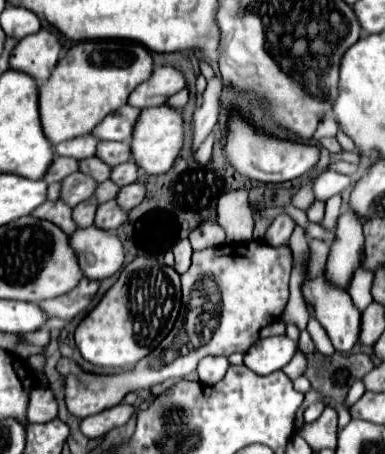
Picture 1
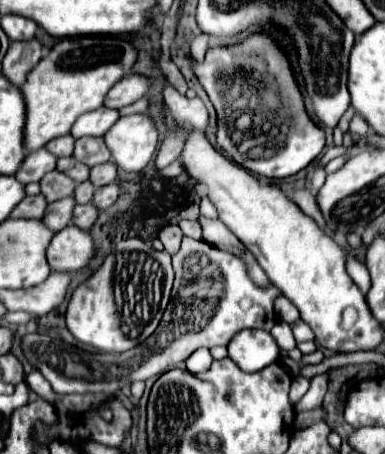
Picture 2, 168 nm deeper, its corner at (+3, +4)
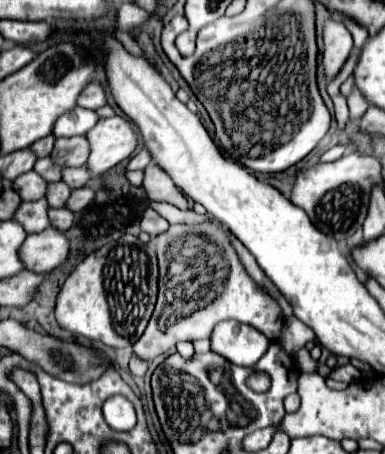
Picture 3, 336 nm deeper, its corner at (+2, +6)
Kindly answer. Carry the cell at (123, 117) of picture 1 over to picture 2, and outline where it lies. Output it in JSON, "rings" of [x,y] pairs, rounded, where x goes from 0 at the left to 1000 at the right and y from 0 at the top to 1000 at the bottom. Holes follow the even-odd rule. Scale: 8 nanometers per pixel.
{"rings":[[[249,238],[239,247],[218,247],[213,256],[203,256],[203,264],[187,273],[182,295],[192,304],[213,304],[213,300],[270,300],[270,291],[306,264],[306,247],[286,242],[286,238]]]}

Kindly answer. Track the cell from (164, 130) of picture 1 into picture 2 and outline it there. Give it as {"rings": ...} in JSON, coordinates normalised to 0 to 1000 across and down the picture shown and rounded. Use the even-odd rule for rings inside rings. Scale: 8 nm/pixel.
{"rings":[[[343,251],[286,278],[270,313],[312,379],[364,379],[405,344],[410,291],[379,251]]]}

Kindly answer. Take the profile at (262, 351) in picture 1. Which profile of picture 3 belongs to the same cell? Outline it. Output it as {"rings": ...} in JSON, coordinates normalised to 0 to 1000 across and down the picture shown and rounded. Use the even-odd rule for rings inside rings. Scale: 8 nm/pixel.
{"rings":[[[605,705],[569,709],[548,740],[548,771],[616,806],[662,806],[699,758],[704,749],[688,736]]]}

